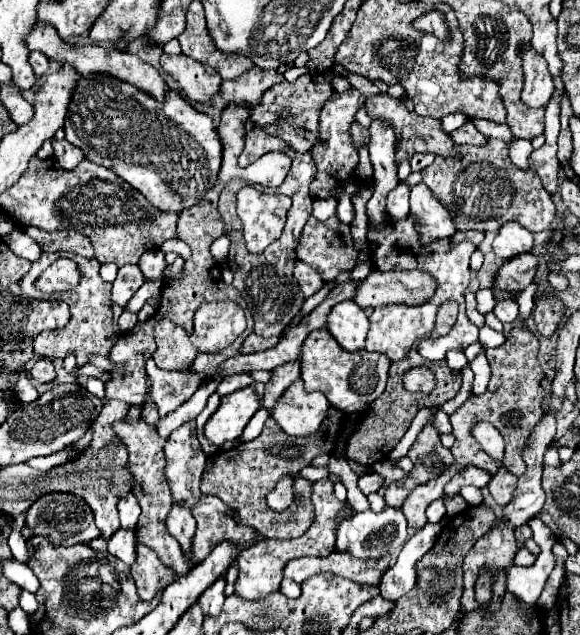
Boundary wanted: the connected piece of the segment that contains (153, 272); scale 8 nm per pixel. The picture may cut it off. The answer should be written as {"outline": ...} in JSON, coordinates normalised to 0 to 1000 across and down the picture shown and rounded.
{"outline":[[[262,391],[262,394],[252,394],[248,403],[241,406],[238,413],[245,431],[252,441],[276,441],[279,435],[279,425],[286,422],[286,409],[283,409],[283,397],[272,394],[272,391]]]}

